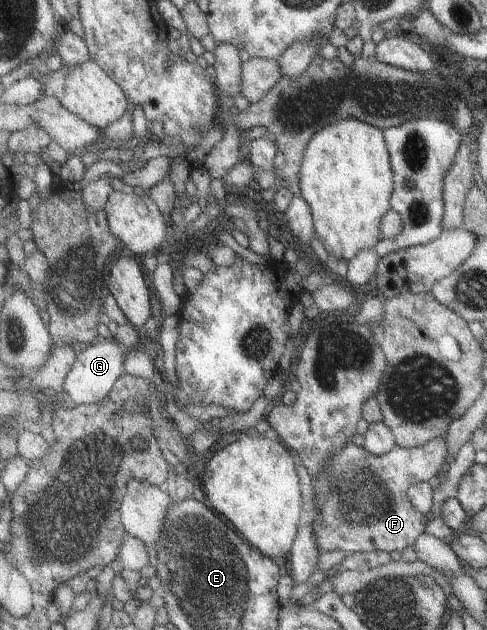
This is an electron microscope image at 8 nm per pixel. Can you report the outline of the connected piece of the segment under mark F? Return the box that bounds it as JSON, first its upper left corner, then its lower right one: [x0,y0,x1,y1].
[312,437,449,555]

